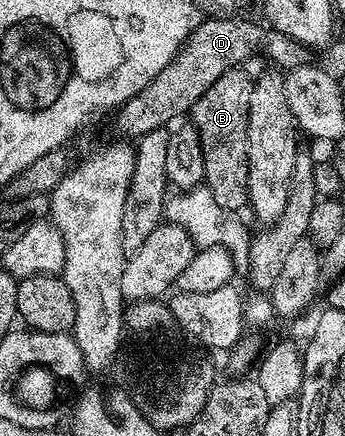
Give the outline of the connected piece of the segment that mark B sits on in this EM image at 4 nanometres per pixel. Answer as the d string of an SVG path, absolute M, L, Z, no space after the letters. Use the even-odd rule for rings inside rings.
M241 68L224 72L191 107L189 120L200 136L204 153L203 182L213 192L213 200L221 208L242 211L247 200L247 125L249 124L249 96L253 96L253 79Z

